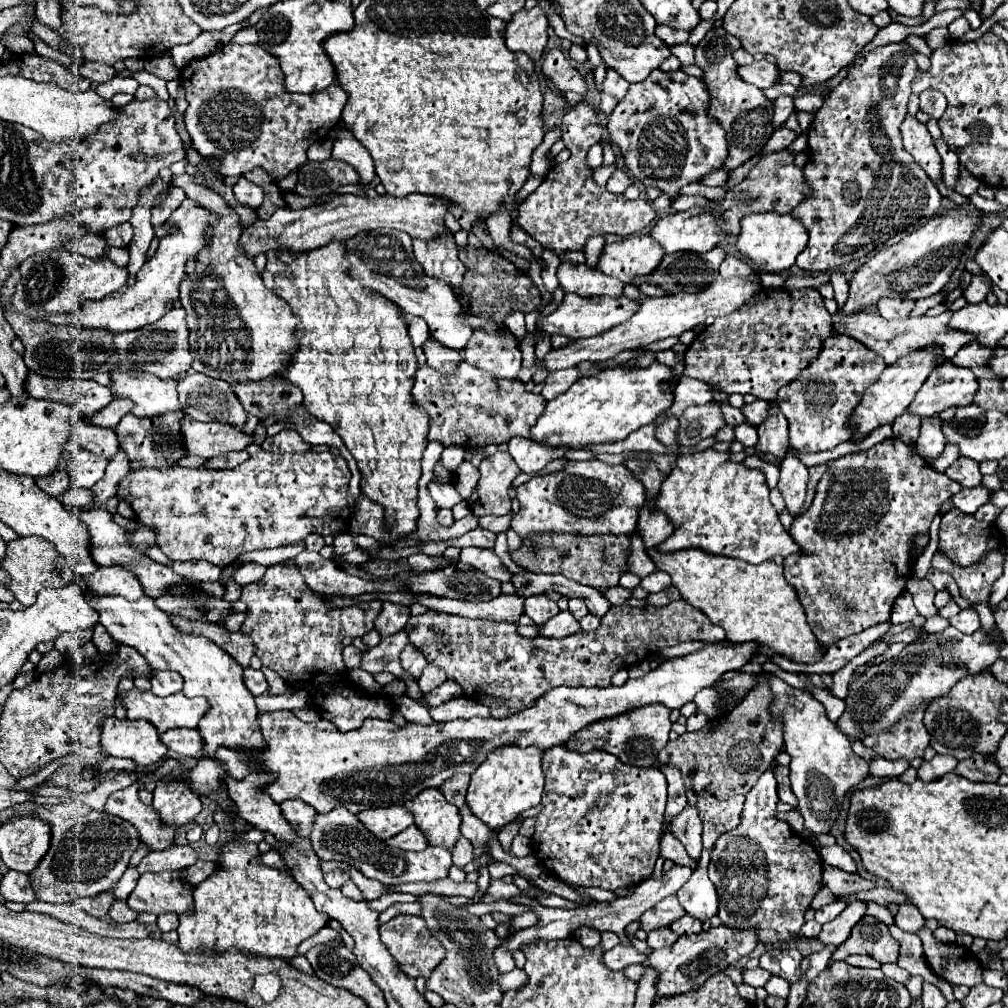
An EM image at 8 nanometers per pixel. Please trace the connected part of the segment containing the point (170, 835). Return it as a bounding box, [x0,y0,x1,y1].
[104,785,176,851]

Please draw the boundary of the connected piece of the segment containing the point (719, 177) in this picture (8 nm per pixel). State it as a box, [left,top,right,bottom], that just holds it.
[700,169,732,187]

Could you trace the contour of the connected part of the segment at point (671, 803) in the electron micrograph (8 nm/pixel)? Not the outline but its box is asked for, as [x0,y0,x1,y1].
[660,765,686,831]

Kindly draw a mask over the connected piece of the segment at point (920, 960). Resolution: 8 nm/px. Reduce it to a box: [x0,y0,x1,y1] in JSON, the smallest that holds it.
[890,925,953,1002]

